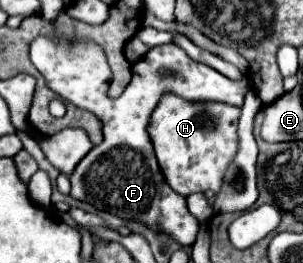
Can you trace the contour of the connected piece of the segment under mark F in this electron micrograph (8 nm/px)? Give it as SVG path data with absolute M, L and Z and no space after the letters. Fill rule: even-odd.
M37 37L31 43L31 61L47 79L49 89L53 89L61 99L93 111L103 121L105 139L75 167L71 175L71 197L123 219L137 219L155 231L165 231L181 245L193 245L199 221L189 213L185 197L177 195L165 181L147 135L147 123L161 95L167 91L189 101L223 101L241 107L245 93L251 91L249 77L243 75L243 79L231 81L213 67L193 61L181 47L157 45L149 55L133 63L133 79L125 91L117 99L109 99L107 57L105 51L89 39ZM163 69L167 69L167 75L161 75Z

